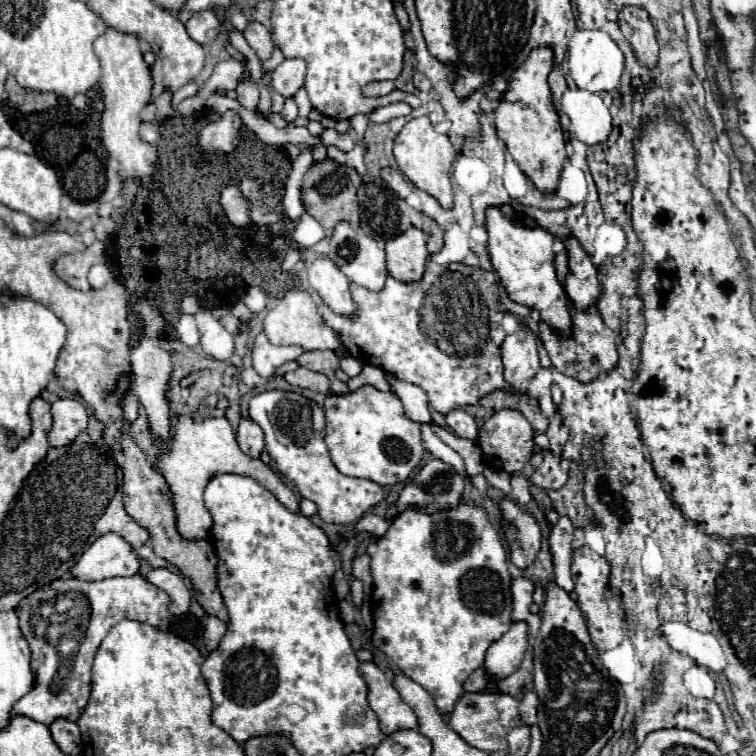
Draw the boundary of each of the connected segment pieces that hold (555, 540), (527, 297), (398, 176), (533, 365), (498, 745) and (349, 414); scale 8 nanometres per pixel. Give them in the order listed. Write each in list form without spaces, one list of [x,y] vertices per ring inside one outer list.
[[[562,515],[558,523],[554,525],[548,543],[550,543],[550,553],[552,553],[552,563],[554,563],[554,581],[558,587],[562,587],[566,593],[574,589],[572,577],[570,577],[570,561],[572,561],[572,533],[574,525],[570,517]]]
[[[512,205],[486,209],[486,231],[488,253],[508,297],[530,309],[538,309],[542,319],[552,325],[552,329],[568,337],[572,321],[566,307],[568,295],[554,273],[554,235],[528,215],[516,213]]]
[[[386,167],[386,169],[382,169],[380,175],[382,175],[382,179],[390,185],[390,189],[394,189],[402,199],[406,199],[406,197],[412,193],[412,183],[410,183],[400,171]]]
[[[520,325],[516,333],[508,335],[502,343],[502,363],[504,363],[504,379],[518,389],[526,379],[532,379],[540,369],[536,335],[528,325]]]
[[[464,693],[454,711],[450,713],[450,727],[464,739],[468,745],[492,753],[506,747],[506,735],[518,727],[520,715],[518,715],[518,699],[506,695],[506,693]]]
[[[366,385],[348,395],[328,395],[326,413],[326,445],[340,473],[364,477],[378,485],[394,485],[406,481],[424,455],[420,439],[420,423],[406,417],[400,399],[394,393],[382,393]]]

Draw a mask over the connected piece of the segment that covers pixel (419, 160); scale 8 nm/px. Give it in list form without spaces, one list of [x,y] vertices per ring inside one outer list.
[[[428,117],[412,119],[404,125],[404,129],[394,139],[394,157],[400,171],[422,191],[430,193],[444,209],[452,207],[452,183],[450,183],[450,169],[456,159],[456,151],[448,139],[448,135],[436,133]]]

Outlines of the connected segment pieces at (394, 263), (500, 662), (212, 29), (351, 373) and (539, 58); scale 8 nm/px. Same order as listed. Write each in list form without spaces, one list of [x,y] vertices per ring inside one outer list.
[[[416,227],[406,229],[402,235],[386,243],[386,267],[388,273],[398,281],[418,281],[424,273],[428,259],[426,249],[428,235]]]
[[[512,623],[510,631],[500,639],[494,641],[486,653],[484,667],[488,673],[492,673],[496,679],[512,675],[526,653],[528,647],[528,637],[526,637],[526,625],[524,623]]]
[[[200,11],[190,17],[190,21],[186,23],[186,31],[196,43],[206,45],[218,37],[220,23],[212,11]]]
[[[344,357],[342,361],[340,361],[340,369],[348,375],[348,377],[356,377],[356,375],[360,375],[360,371],[362,371],[362,363],[358,361],[358,359],[354,359],[354,357]]]
[[[550,47],[532,49],[526,61],[512,73],[508,89],[494,111],[498,137],[506,143],[508,153],[518,163],[518,167],[532,179],[536,189],[548,193],[556,191],[558,177],[566,161],[566,141],[548,85],[548,75],[552,67],[554,51]]]

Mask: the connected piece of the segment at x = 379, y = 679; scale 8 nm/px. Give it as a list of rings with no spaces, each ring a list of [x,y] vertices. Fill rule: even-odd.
[[[362,663],[360,673],[368,683],[370,709],[378,715],[384,735],[392,735],[398,729],[416,729],[418,719],[414,711],[402,701],[392,677],[388,677],[376,663]]]

